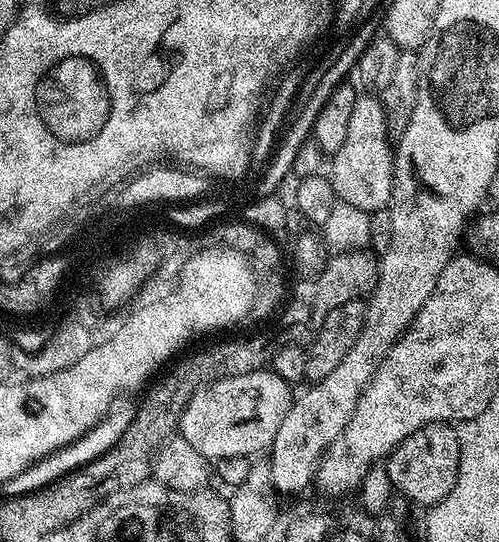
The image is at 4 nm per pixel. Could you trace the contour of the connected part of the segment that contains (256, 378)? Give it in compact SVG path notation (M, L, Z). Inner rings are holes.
M272 369L209 382L198 389L184 409L179 426L180 436L211 461L253 457L255 453L266 452L294 403L295 393L292 391L291 385Z

